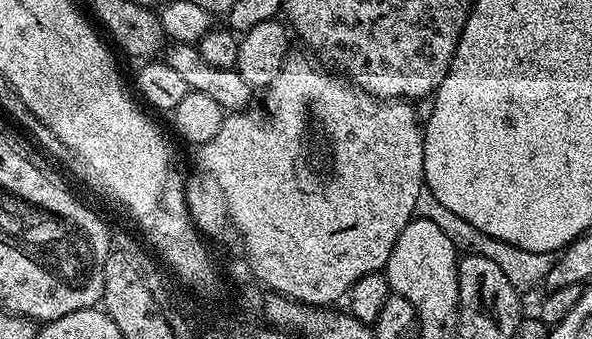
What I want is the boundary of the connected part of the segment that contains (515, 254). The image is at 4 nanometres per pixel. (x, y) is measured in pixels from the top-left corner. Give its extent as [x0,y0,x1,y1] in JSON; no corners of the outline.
[416,192,557,292]

